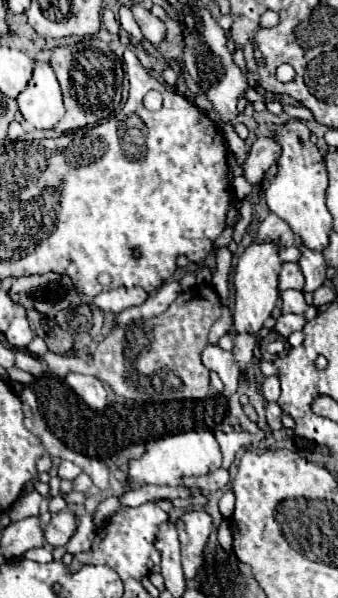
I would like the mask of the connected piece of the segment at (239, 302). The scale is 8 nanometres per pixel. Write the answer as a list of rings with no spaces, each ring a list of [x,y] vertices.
[[[253,242],[245,248],[245,252],[239,256],[239,262],[235,266],[233,284],[235,284],[235,310],[233,310],[233,326],[231,332],[235,334],[255,334],[263,328],[263,322],[271,316],[277,300],[279,300],[279,258],[281,248],[275,242]]]

